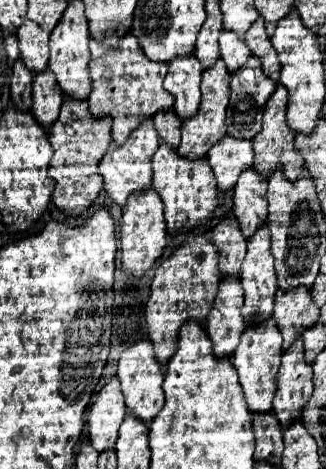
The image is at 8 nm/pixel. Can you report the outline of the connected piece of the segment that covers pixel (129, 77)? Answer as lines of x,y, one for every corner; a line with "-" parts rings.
128,31
122,37
120,47
104,45
104,41
90,37
90,79
92,79
92,91
88,97
90,113
94,117
106,117
110,115
114,119
112,125
112,139
120,145
126,141
126,137
138,127
138,123
146,117
152,117
160,109
172,109
174,97
164,89
162,81
166,77
166,63
150,61
144,53
140,43
132,37

